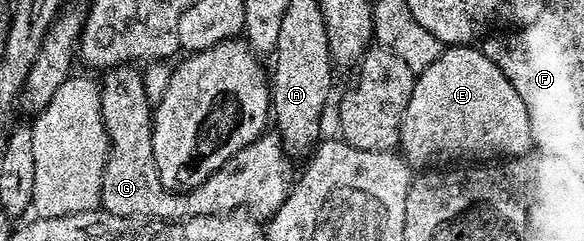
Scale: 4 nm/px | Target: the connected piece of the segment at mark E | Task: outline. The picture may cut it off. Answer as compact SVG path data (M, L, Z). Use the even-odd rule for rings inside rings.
M474 46L447 47L438 60L417 73L396 135L397 147L411 166L434 166L437 160L474 162L479 158L509 158L525 151L531 142L528 114L524 102L520 102L520 94L512 90L512 82Z

